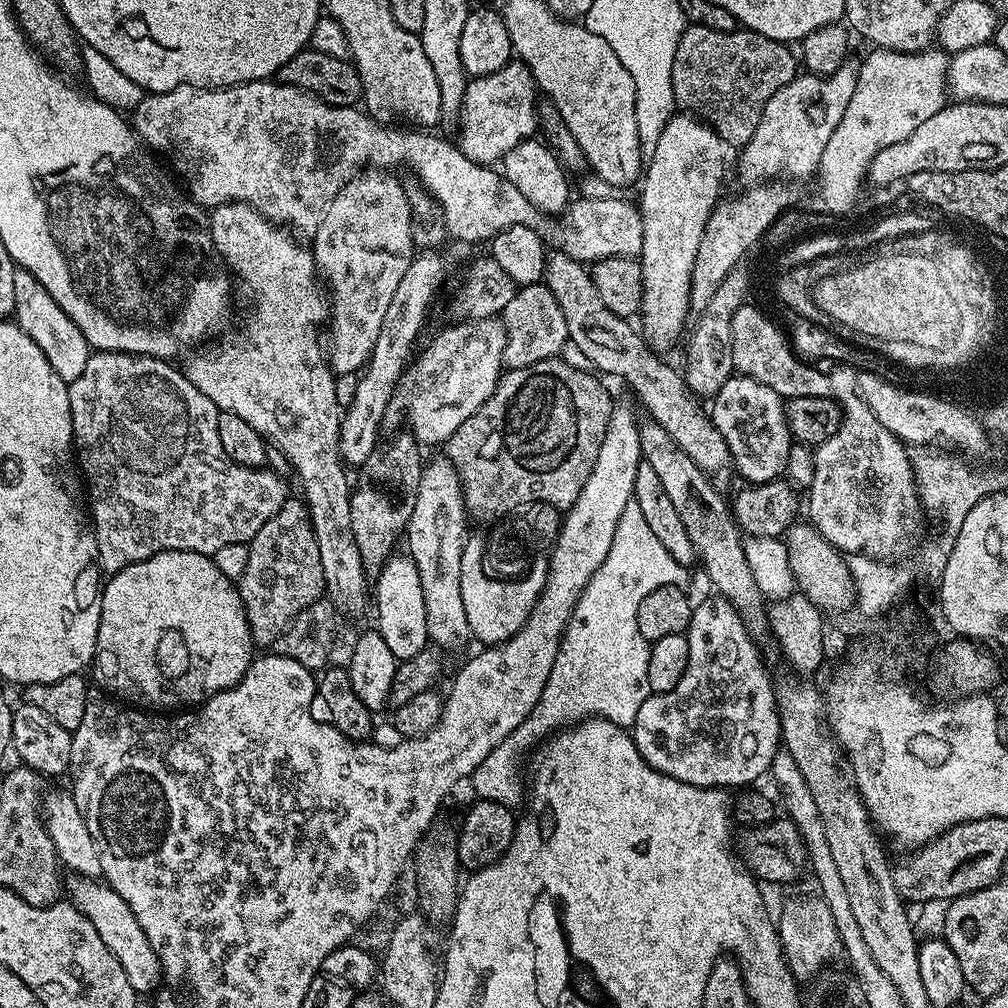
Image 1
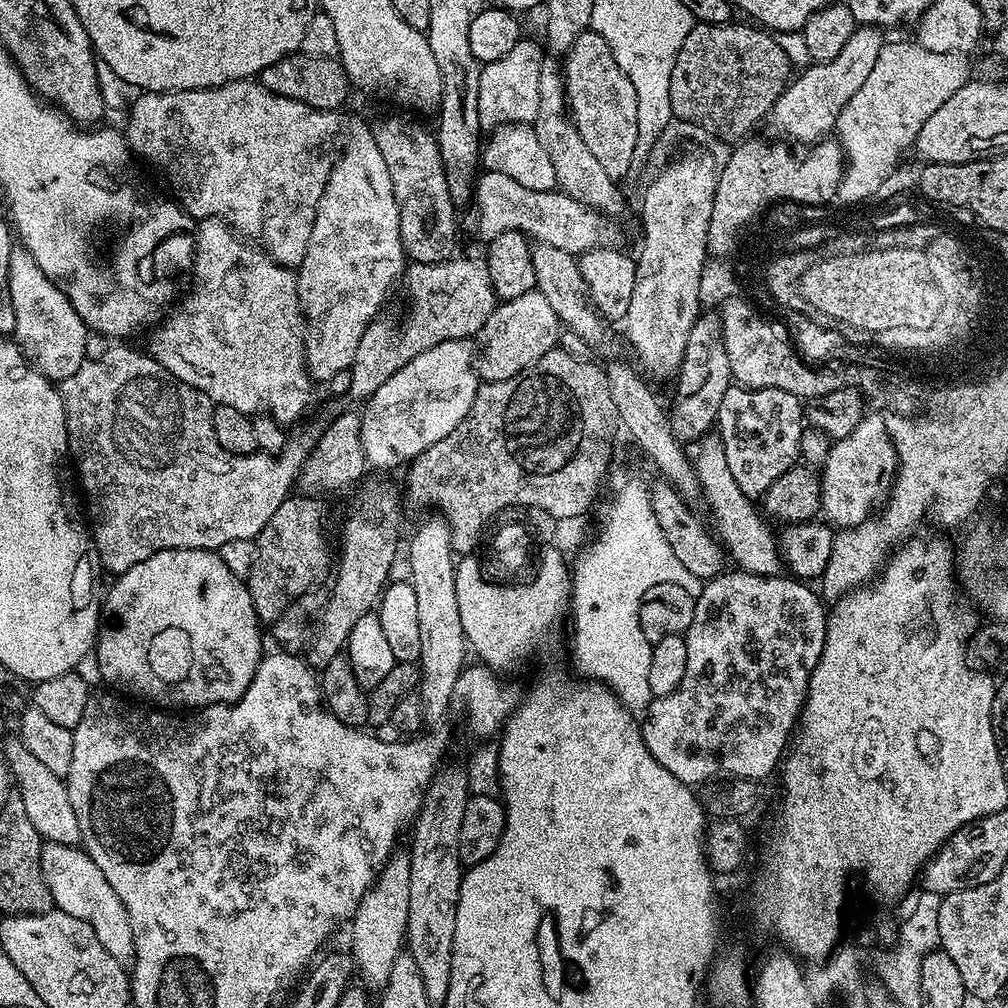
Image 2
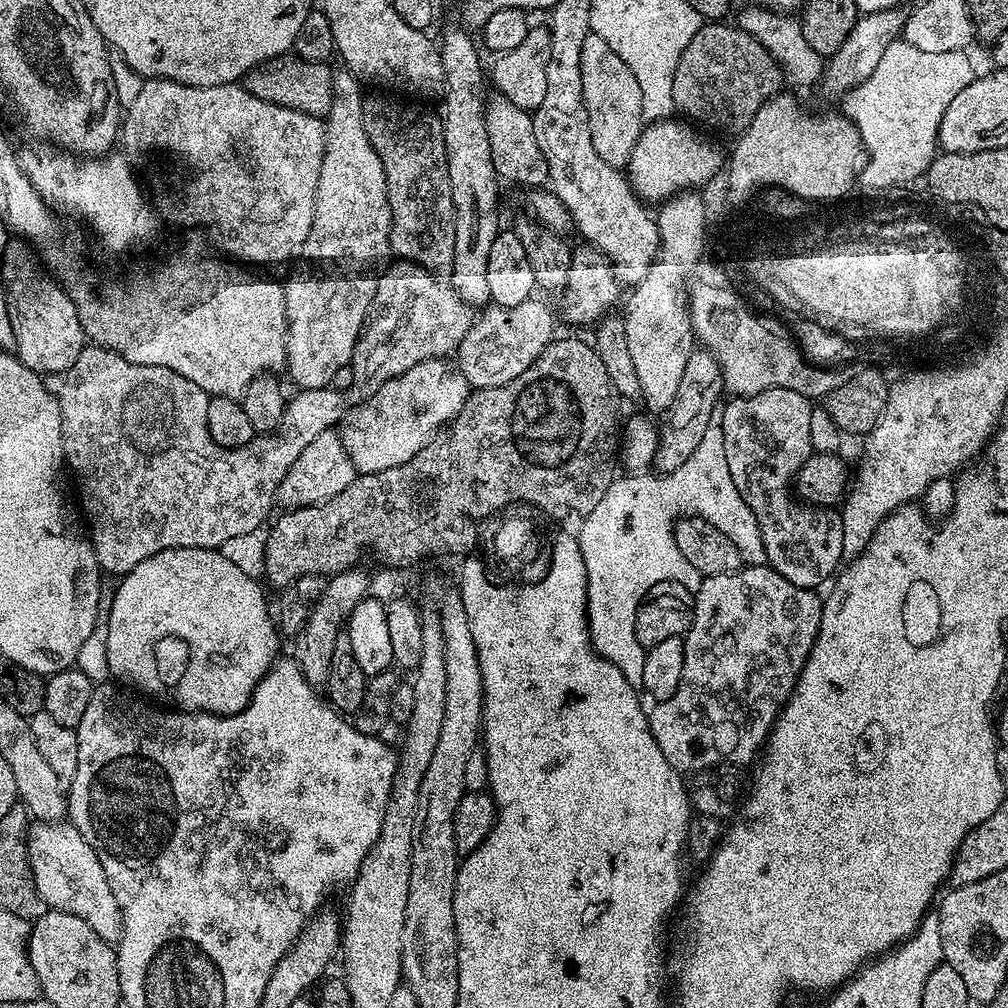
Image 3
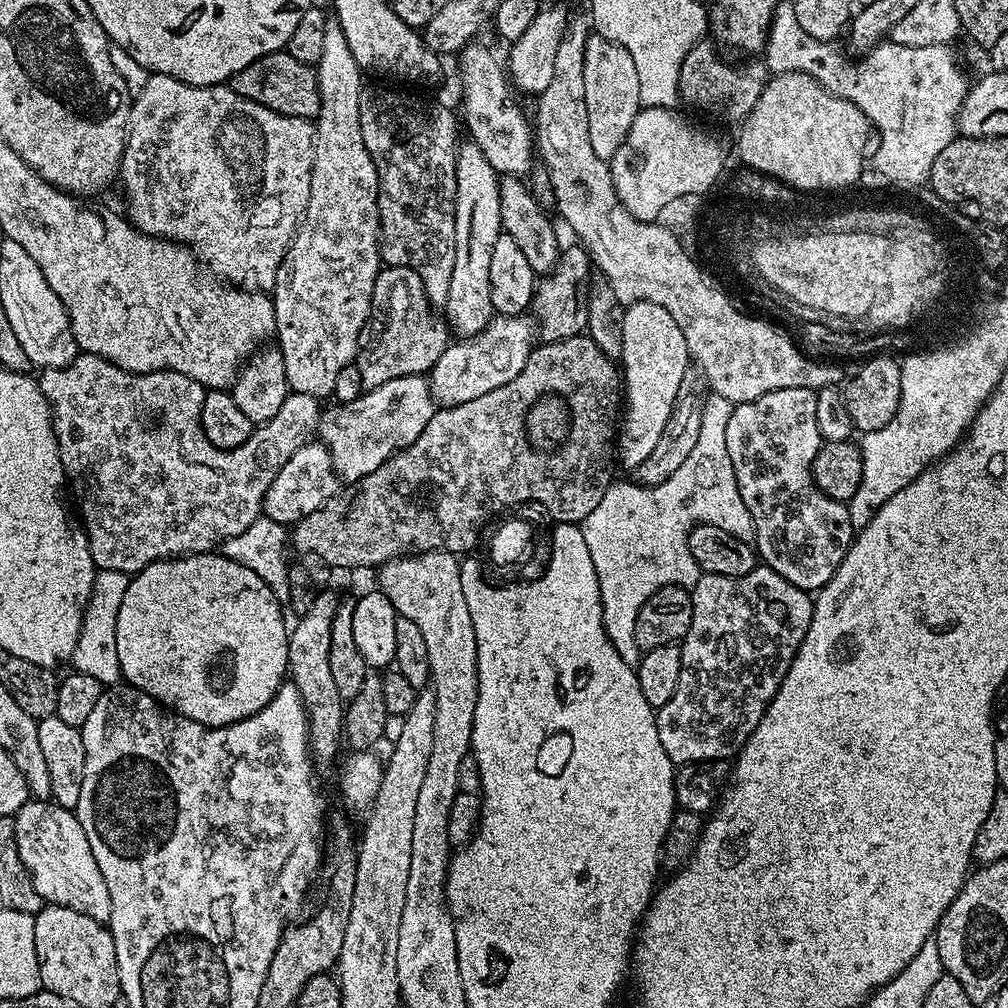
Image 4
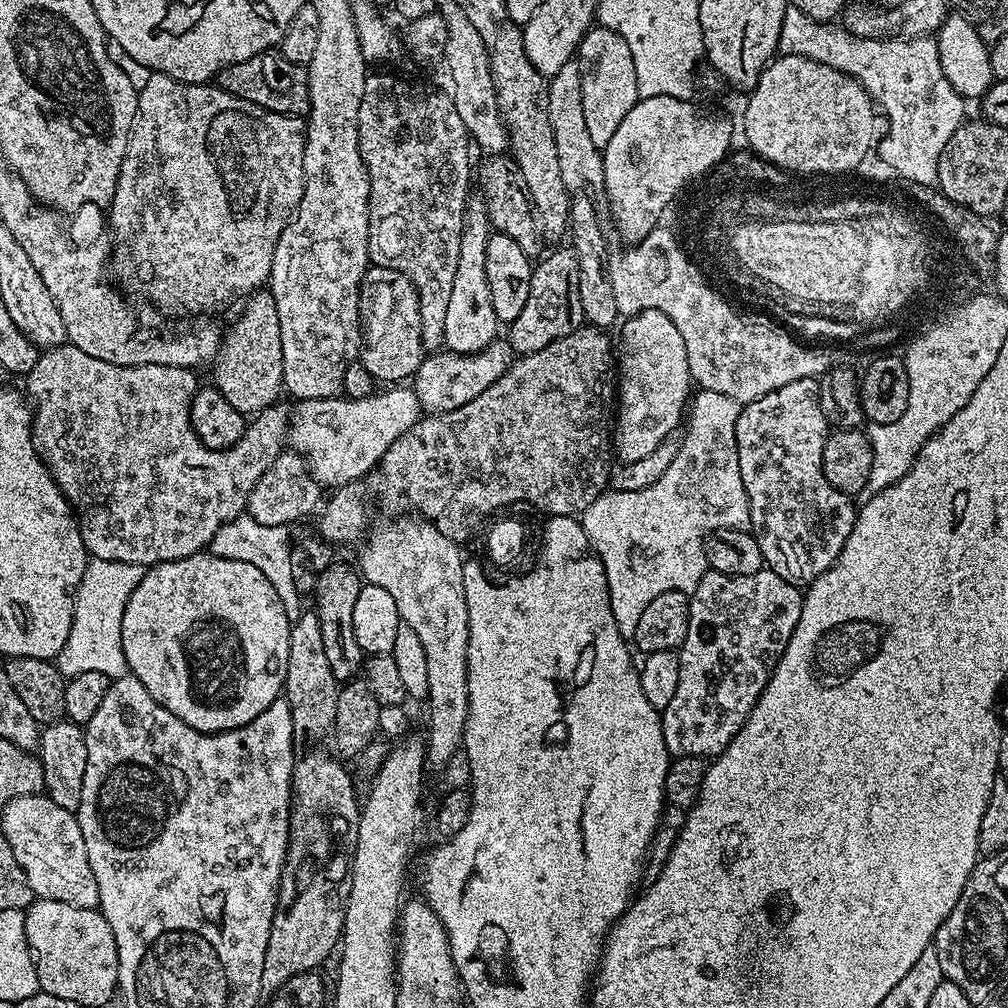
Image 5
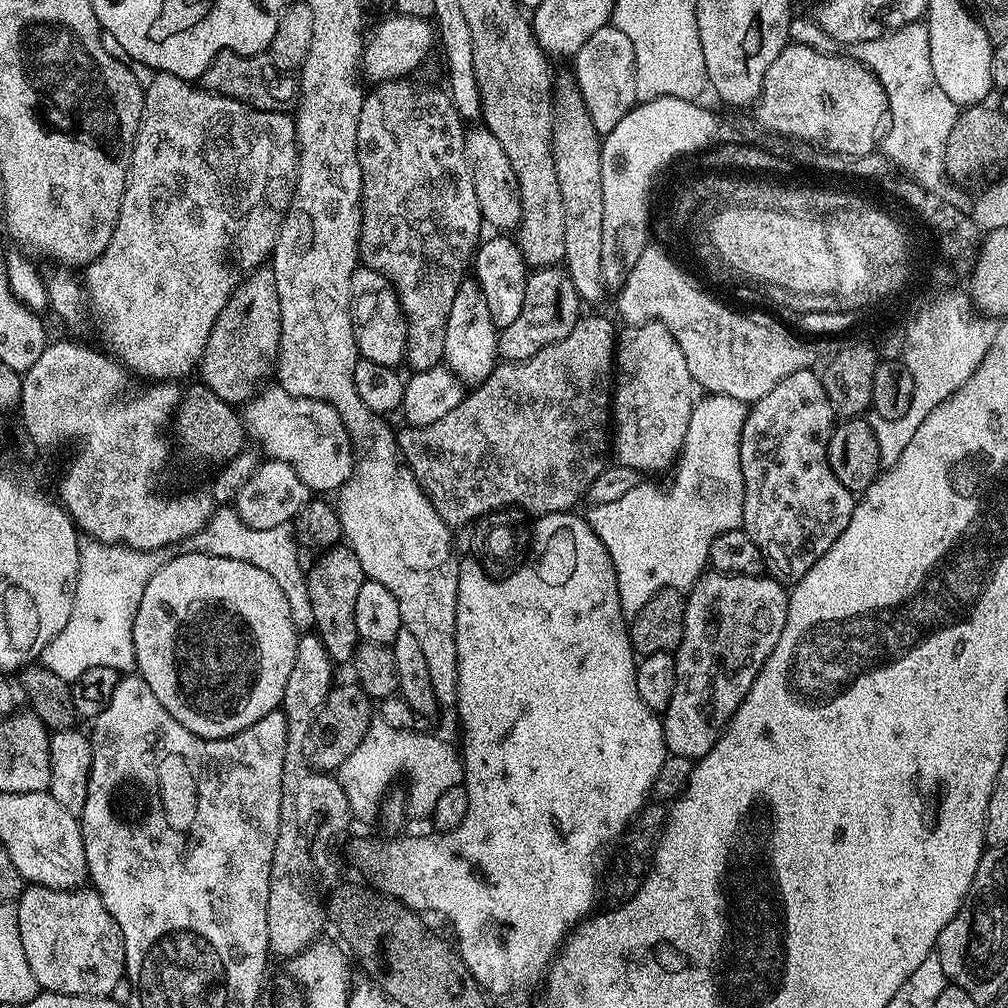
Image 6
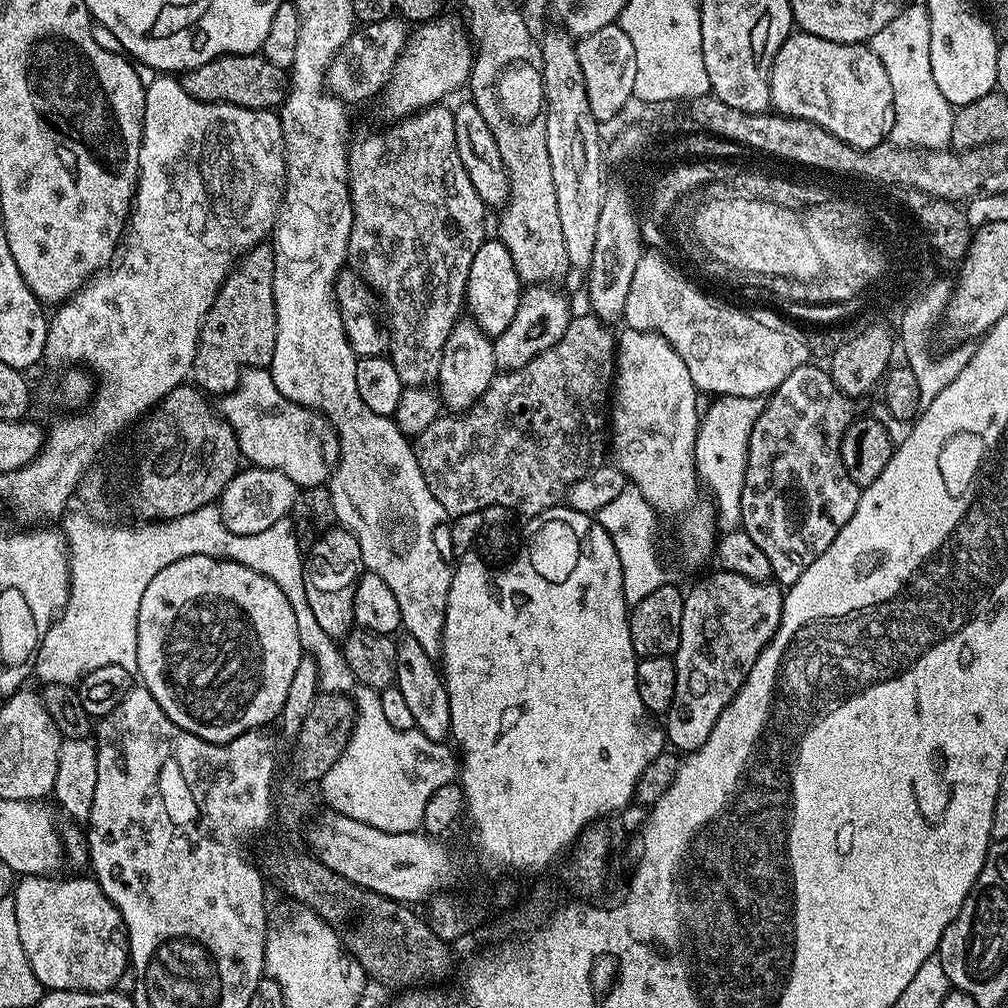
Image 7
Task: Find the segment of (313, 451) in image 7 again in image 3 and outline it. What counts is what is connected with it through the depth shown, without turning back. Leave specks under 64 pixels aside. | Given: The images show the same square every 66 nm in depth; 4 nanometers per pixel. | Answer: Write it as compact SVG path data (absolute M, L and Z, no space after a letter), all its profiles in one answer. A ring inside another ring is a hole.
M443 359L427 360L418 362L418 366L410 366L406 374L390 378L390 382L386 382L382 390L374 394L374 398L362 402L344 417L339 433L346 446L346 454L350 454L350 462L360 474L381 472L387 468L402 466L402 462L410 462L410 458L414 458L414 454L418 454L422 446L430 443L437 432L458 415L469 395L470 389L464 375Z

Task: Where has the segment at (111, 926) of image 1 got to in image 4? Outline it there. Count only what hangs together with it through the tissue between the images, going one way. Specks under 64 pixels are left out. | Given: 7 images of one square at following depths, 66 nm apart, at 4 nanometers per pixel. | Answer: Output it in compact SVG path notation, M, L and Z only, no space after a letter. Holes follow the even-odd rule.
M30 798L16 811L14 823L18 854L45 905L57 904L78 910L78 914L86 914L99 924L107 925L110 890L106 890L102 870L98 870L94 850L90 850L86 830L82 830L82 822L78 822L75 811L44 798Z

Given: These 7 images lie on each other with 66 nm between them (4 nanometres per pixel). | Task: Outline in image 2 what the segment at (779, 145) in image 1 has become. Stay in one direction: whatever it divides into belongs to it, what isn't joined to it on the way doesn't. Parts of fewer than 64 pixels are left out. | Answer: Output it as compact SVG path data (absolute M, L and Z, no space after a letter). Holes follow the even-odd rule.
M857 26L850 34L850 42L842 46L836 58L826 63L811 63L784 89L784 93L774 102L770 113L770 124L777 137L785 141L798 140L813 144L829 135L834 129L846 102L858 92L866 82L867 76L874 70L878 55L886 43L885 33L875 26ZM785 136L785 137L784 137Z

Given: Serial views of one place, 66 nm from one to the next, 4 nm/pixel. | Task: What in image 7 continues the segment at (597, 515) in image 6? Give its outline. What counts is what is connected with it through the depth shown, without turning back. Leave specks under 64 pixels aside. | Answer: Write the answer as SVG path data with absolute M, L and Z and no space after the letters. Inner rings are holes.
M721 396L703 409L700 429L696 432L694 458L696 474L706 492L712 495L715 515L721 529L732 530L740 524L740 503L748 461L748 443L754 422L766 403L763 396ZM629 486L614 498L614 502L602 506L598 514L600 524L610 534L614 550L618 550L618 562L622 562L622 594L631 606L642 602L646 594L654 594L658 586L666 583L666 576L656 572L656 520L658 513L635 486Z

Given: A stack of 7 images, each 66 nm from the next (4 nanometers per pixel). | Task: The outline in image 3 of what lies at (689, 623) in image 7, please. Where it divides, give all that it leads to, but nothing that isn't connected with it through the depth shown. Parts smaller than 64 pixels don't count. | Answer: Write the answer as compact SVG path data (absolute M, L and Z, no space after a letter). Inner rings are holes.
M745 566L739 572L722 574L721 576L705 576L700 589L694 593L696 605L694 606L694 618L692 625L684 636L684 661L682 662L682 682L678 682L678 690L670 698L659 701L656 709L648 712L648 729L654 734L654 742L658 742L658 750L666 757L666 762L681 774L695 774L703 768L718 768L721 766L737 766L736 764L751 765L759 757L764 741L772 732L776 724L776 718L784 703L796 689L796 683L804 663L808 660L810 650L818 638L818 630L822 622L822 610L824 605L821 597L810 588L794 586L782 574L778 574L771 566Z

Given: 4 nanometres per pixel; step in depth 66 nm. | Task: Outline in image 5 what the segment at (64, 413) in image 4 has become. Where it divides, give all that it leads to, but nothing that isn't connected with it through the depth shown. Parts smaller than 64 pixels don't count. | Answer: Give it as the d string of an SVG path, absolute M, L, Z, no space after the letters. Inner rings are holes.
M67 342L59 347L41 351L38 362L34 362L34 370L26 373L26 380L28 380L26 396L32 409L32 441L37 454L44 457L44 463L48 465L56 484L76 513L76 518L80 522L82 542L88 548L89 557L97 560L113 560L114 562L151 566L165 560L181 560L196 552L205 551L211 545L214 534L218 534L222 525L245 515L248 496L258 486L258 482L266 474L266 470L270 470L270 466L274 466L280 453L285 451L286 441L290 436L290 408L287 408L284 402L277 402L265 412L259 413L253 419L256 421L253 424L251 421L245 427L242 438L234 446L207 448L198 438L192 425L192 403L198 387L196 376L197 373L193 369L179 368L178 366L162 366L161 364L114 366L110 362L102 362L102 358L90 358L90 354L73 348Z

